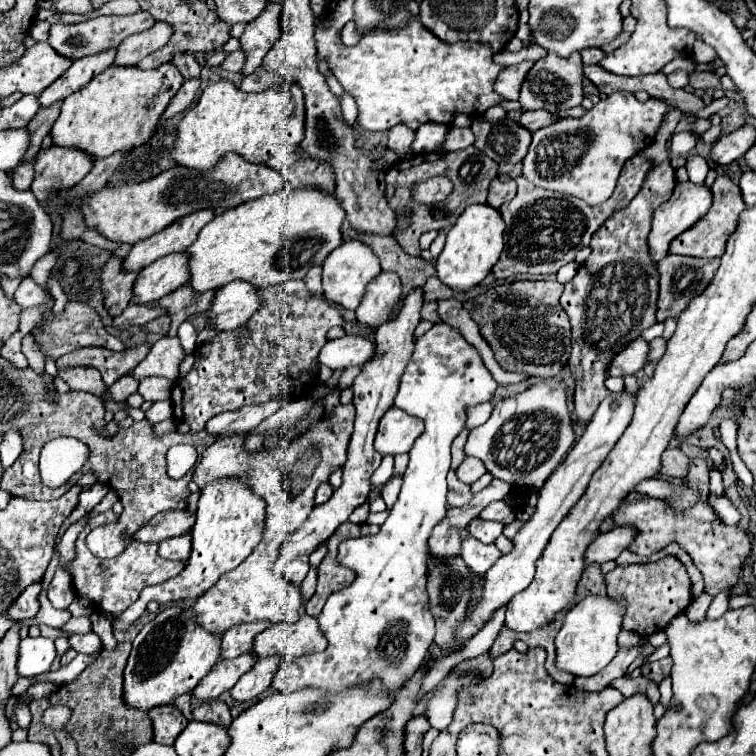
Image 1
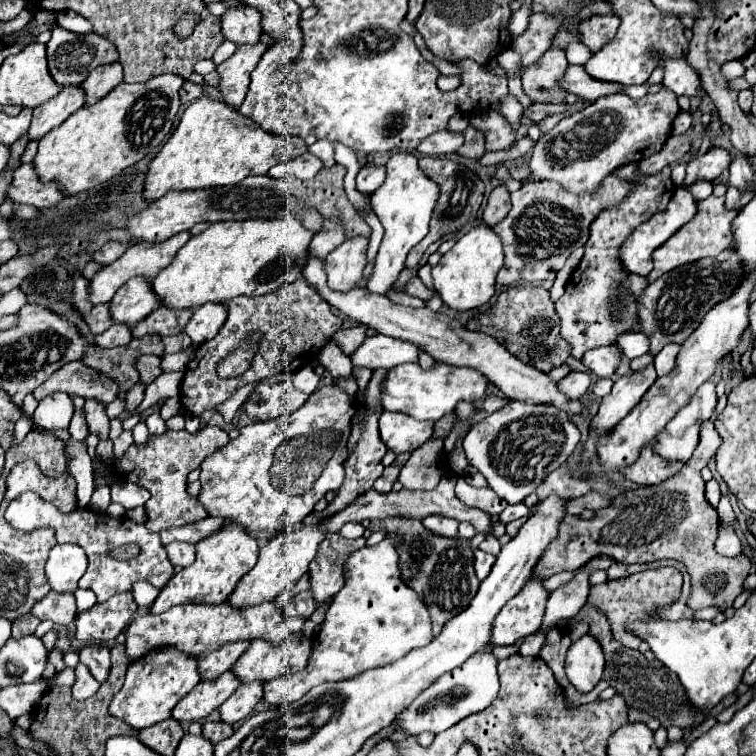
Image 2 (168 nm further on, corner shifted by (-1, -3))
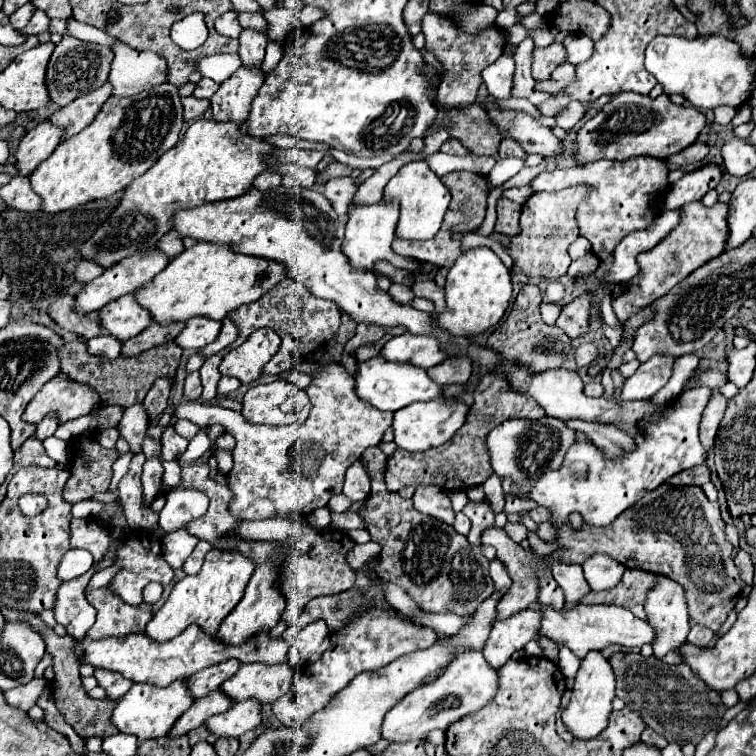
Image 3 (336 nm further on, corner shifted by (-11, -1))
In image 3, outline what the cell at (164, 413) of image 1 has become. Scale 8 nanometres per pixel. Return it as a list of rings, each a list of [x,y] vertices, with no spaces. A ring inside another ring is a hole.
[[[163,413],[159,417],[159,425],[165,427],[163,437],[161,437],[161,459],[163,461],[175,461],[175,459],[179,459],[185,453],[187,443],[189,443],[187,439],[183,439],[183,437],[179,437],[175,433],[175,429],[169,425],[169,419],[171,419],[171,415],[167,415],[167,413]]]

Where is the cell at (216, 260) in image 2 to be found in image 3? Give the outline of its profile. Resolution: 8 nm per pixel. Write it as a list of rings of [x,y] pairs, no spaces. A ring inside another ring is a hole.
[[[205,241],[185,249],[179,257],[155,275],[155,279],[135,293],[135,301],[149,311],[151,319],[159,325],[173,321],[189,321],[193,317],[209,317],[223,321],[231,311],[241,305],[257,301],[267,289],[275,287],[287,277],[287,271],[275,261],[263,261],[259,257],[237,255],[227,247],[207,245]]]

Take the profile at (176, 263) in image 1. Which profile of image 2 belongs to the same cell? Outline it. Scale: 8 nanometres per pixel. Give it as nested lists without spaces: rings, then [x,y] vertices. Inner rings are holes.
[[[143,277],[129,279],[111,299],[113,321],[127,323],[129,327],[137,325],[157,307],[161,307],[161,297],[153,293],[151,283]]]

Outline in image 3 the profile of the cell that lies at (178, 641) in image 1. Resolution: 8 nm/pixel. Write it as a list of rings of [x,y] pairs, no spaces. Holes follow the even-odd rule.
[[[175,681],[167,689],[155,689],[155,685],[133,685],[131,693],[127,693],[127,697],[123,697],[123,701],[119,701],[115,705],[113,715],[111,715],[111,723],[121,733],[131,733],[139,741],[159,739],[171,731],[177,717],[183,711],[187,711],[191,707],[191,703],[193,703],[193,699],[191,699],[191,693],[187,693],[185,681]]]

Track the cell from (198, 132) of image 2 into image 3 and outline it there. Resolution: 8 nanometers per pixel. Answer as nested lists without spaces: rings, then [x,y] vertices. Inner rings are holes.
[[[193,121],[183,141],[163,153],[147,173],[137,177],[121,195],[113,215],[77,247],[81,259],[95,261],[107,269],[139,251],[157,249],[159,239],[173,229],[177,211],[245,195],[253,179],[267,169],[263,163],[267,151],[273,151],[273,147],[263,143],[263,139],[241,135],[237,123],[217,125],[215,121]]]

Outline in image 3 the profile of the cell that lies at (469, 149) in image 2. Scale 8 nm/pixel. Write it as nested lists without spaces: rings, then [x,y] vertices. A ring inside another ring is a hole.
[[[457,139],[445,141],[443,147],[441,147],[441,151],[443,151],[443,153],[453,153],[453,155],[467,155],[467,153],[469,153]]]

